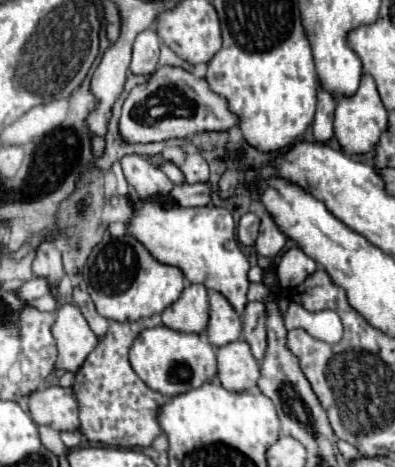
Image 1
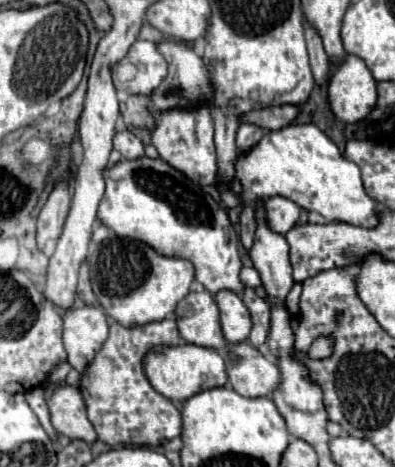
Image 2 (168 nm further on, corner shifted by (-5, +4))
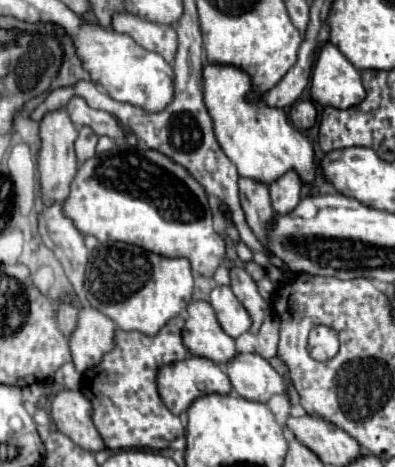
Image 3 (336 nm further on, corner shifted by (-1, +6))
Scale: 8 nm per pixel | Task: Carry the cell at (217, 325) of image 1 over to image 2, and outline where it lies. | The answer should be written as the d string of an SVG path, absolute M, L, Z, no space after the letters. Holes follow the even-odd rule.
M219 290L215 294L215 302L221 312L221 330L223 330L225 340L231 344L243 342L251 332L249 328L251 320L249 320L249 312L243 300L239 298L239 294L231 290Z

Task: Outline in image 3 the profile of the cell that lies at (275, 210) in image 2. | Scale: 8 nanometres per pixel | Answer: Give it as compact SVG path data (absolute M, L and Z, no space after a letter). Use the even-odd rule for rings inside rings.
M295 170L285 172L281 178L269 184L273 210L277 214L287 214L287 210L293 210L299 204L299 192L301 192L301 180Z

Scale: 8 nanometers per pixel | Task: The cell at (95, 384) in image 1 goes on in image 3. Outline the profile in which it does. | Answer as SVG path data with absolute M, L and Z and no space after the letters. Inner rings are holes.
M185 314L171 320L155 336L145 336L141 332L123 332L115 334L115 348L107 352L95 370L83 380L81 392L93 404L93 424L105 446L111 450L163 450L177 436L185 434L185 426L179 416L171 414L157 390L157 372L165 364L185 360L189 356L181 340L181 330L185 326Z

